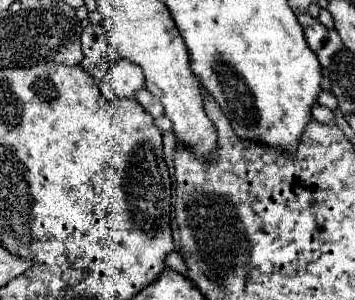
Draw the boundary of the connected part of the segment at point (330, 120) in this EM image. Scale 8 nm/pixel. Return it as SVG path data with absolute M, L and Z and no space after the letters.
M316 105L312 109L312 117L322 123L322 125L334 125L334 113L328 109L328 107L322 107L322 105Z

